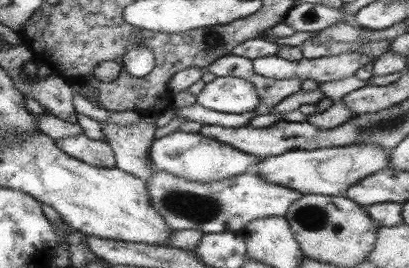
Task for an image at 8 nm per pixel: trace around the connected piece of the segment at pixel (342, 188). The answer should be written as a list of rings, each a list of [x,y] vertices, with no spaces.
[[[345,145],[321,149],[295,149],[276,156],[261,158],[250,169],[263,181],[292,189],[301,196],[308,194],[323,196],[344,196],[345,191],[357,181],[389,168],[391,150],[379,145]]]

